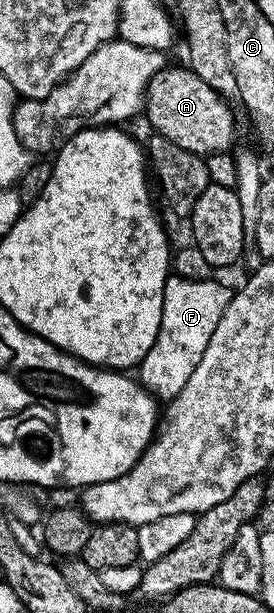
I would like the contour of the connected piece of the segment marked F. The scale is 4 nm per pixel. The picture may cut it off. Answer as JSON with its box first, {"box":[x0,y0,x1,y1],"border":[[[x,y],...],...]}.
{"box":[137,274,233,402],"border":[[[176,274],[167,277],[157,338],[153,346],[149,346],[149,354],[145,354],[143,361],[137,365],[139,383],[156,401],[169,402],[177,394],[181,394],[185,382],[189,382],[189,378],[192,377],[193,370],[197,370],[197,362],[201,362],[201,354],[205,354],[205,346],[209,346],[213,330],[217,330],[217,322],[221,322],[225,306],[229,306],[233,295],[232,289],[218,284],[216,280],[194,280]]]}

